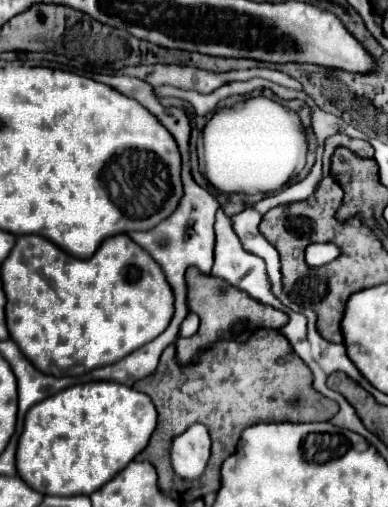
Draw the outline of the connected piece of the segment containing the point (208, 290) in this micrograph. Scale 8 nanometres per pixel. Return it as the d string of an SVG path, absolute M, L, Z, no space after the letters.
M188 268L186 272L186 282L188 282L188 306L190 312L196 312L200 316L200 330L190 336L190 338L180 338L176 342L176 358L180 364L190 364L200 358L200 352L208 350L216 340L248 340L258 328L276 328L280 330L286 322L288 316L282 310L276 310L272 306L266 306L254 298L250 298L244 290L234 288L222 278L202 274L198 268Z

